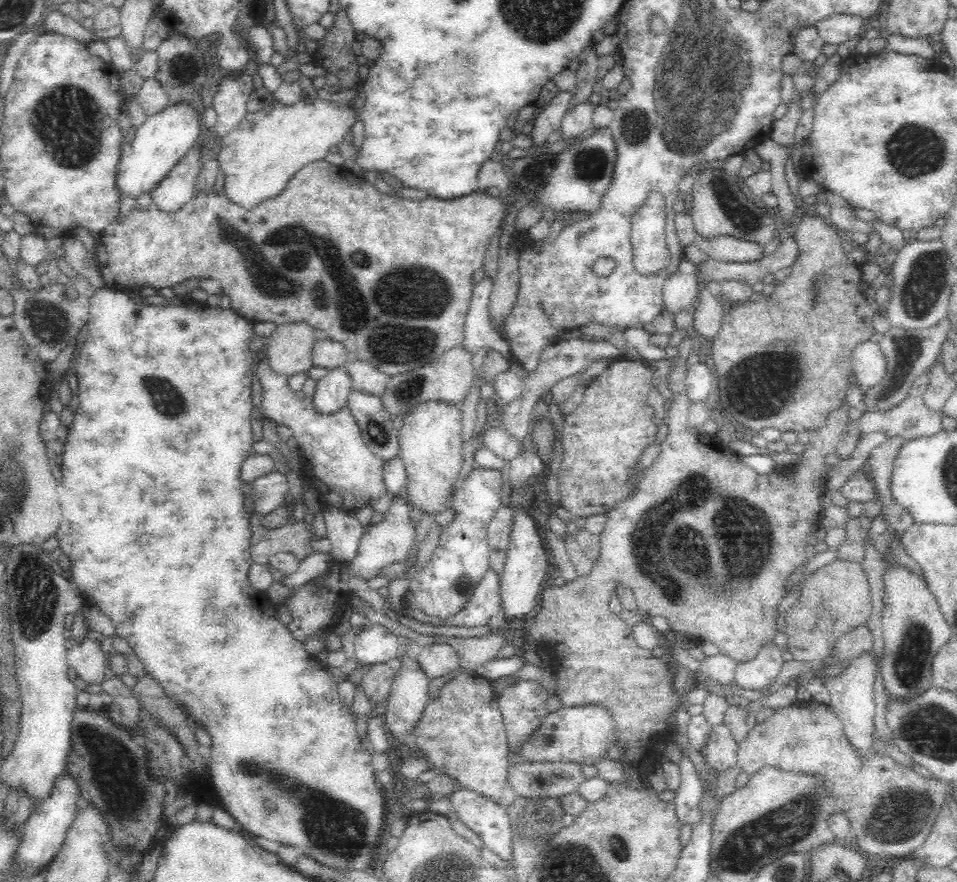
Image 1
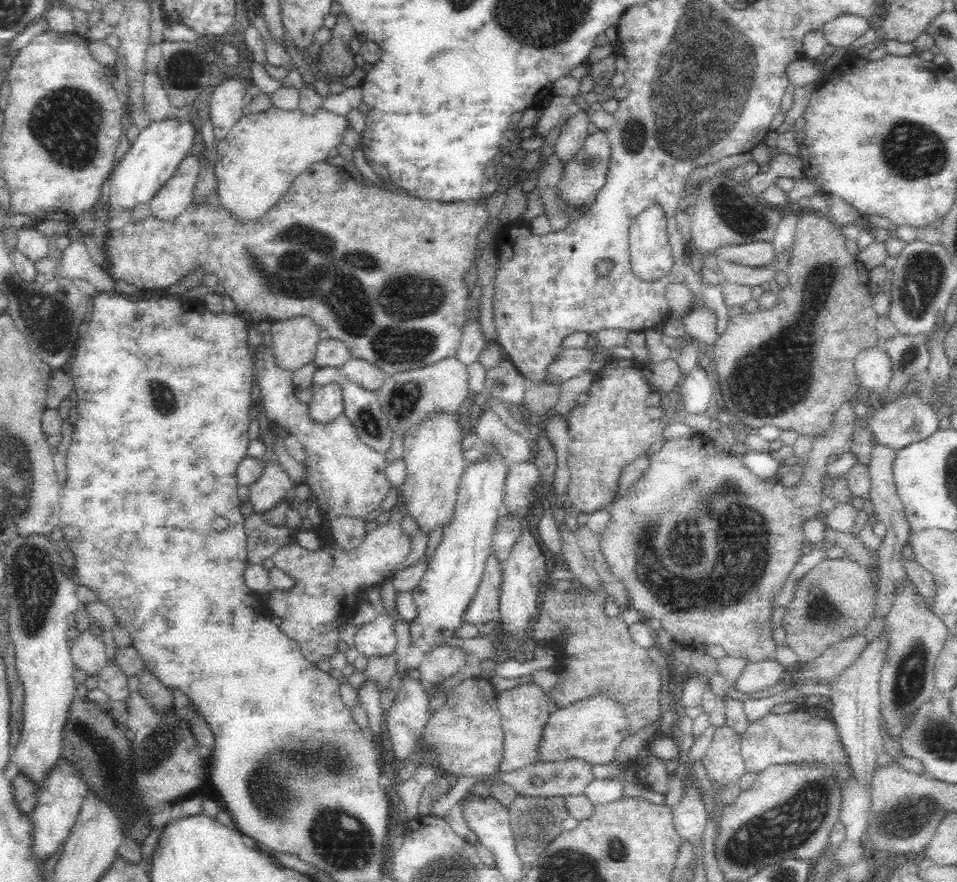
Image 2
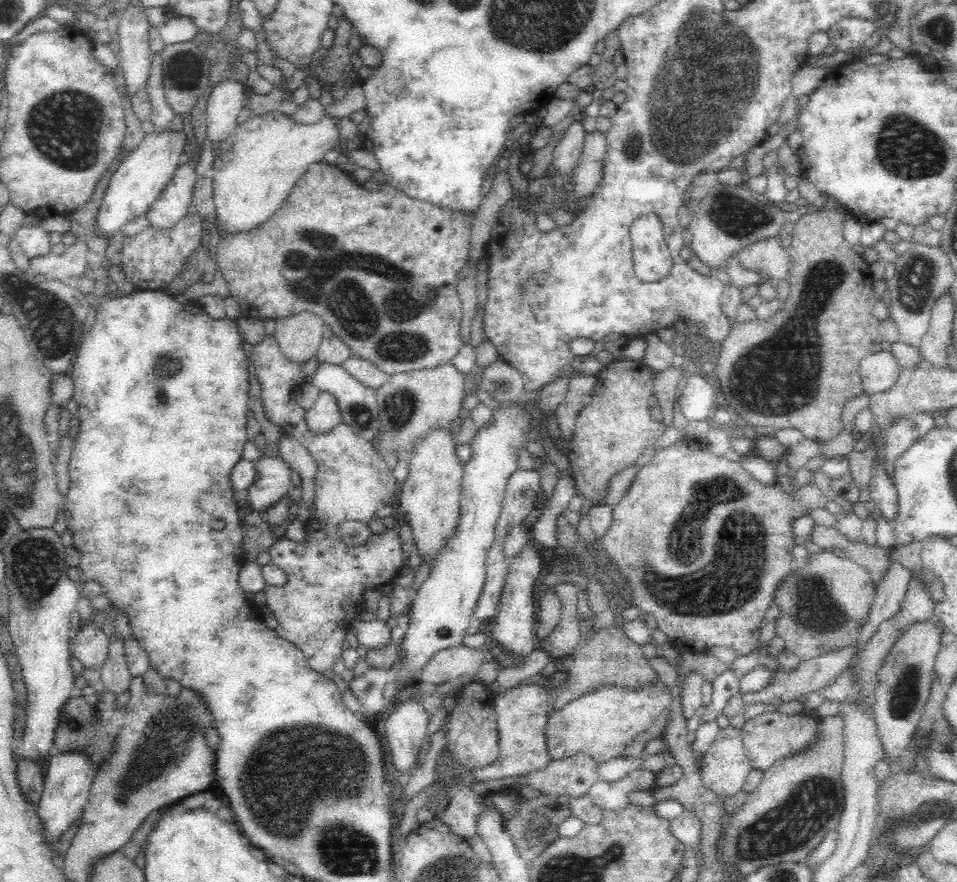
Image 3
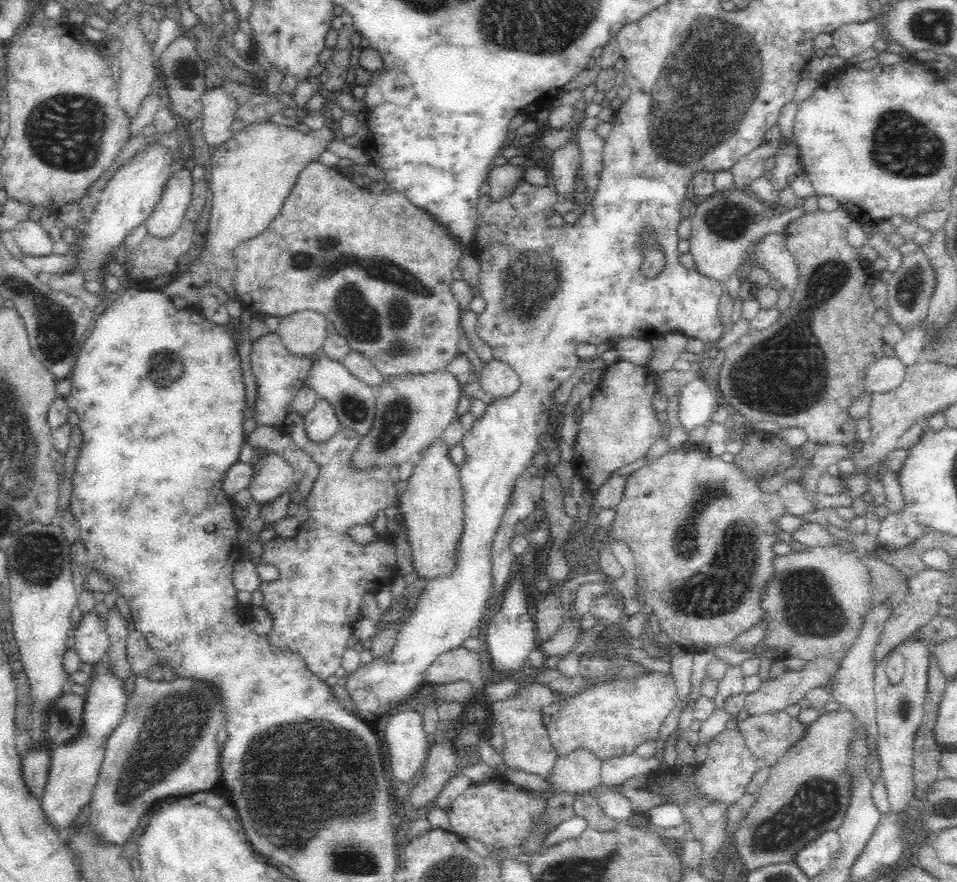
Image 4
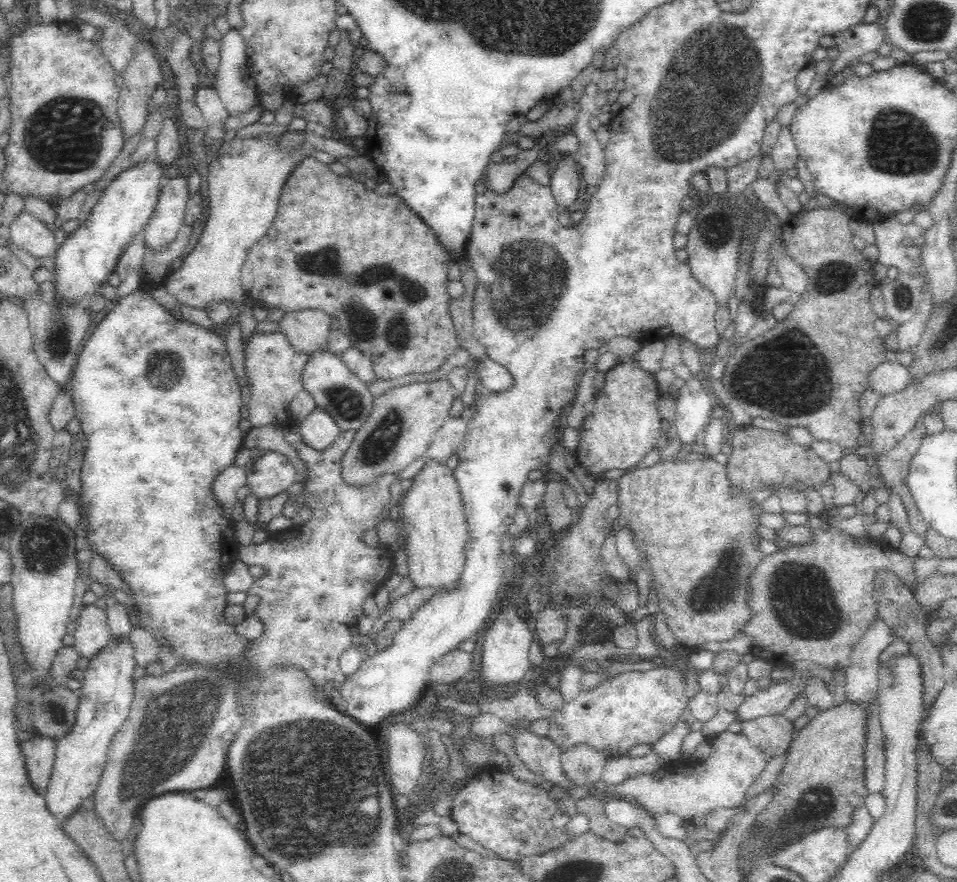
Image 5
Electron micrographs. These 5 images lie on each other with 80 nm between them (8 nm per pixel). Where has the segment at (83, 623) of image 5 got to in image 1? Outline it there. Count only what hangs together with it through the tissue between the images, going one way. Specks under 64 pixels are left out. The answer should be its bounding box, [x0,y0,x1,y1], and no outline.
[67,637,106,684]

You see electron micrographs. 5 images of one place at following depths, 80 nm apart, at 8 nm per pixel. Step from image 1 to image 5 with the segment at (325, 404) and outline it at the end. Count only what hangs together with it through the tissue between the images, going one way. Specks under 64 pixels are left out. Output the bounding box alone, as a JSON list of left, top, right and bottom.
[298,406,341,451]

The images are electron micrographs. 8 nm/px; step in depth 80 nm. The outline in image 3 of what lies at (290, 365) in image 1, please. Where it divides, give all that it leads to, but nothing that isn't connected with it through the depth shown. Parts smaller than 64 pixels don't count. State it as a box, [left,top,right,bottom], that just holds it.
[273,312,326,366]

